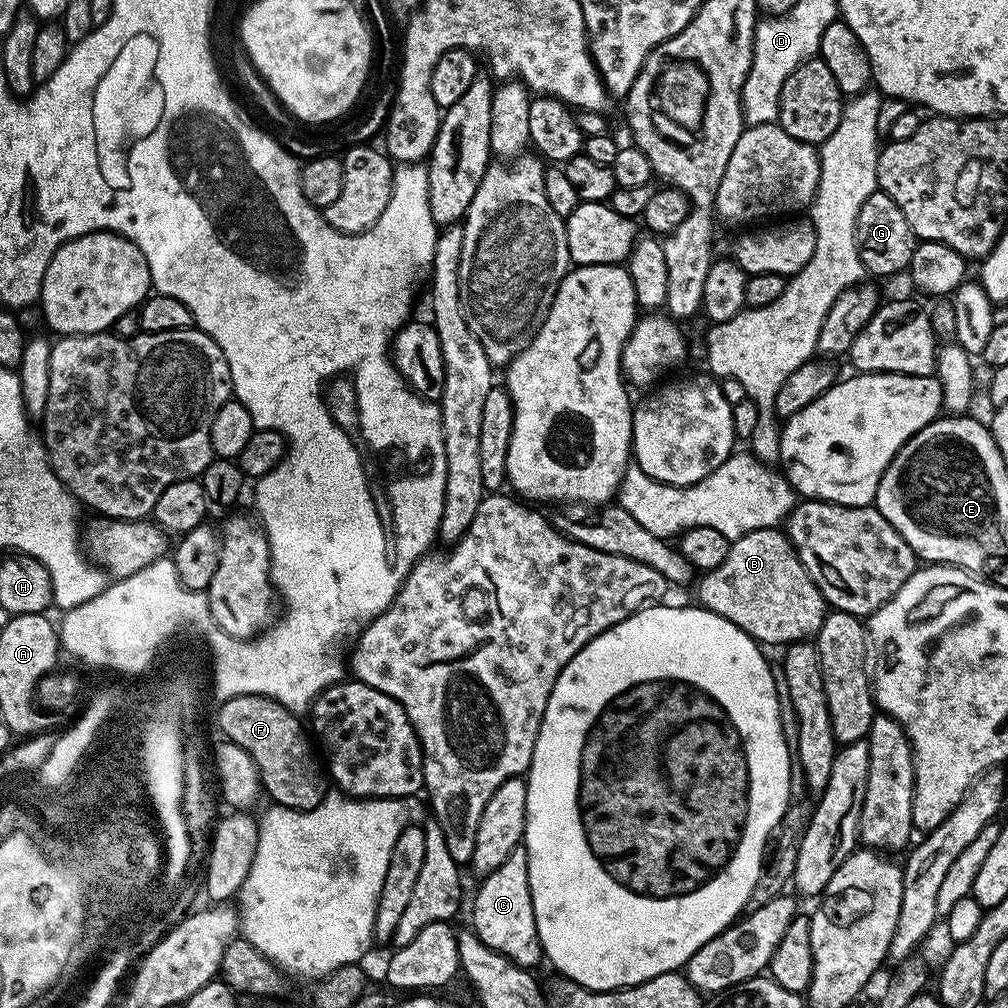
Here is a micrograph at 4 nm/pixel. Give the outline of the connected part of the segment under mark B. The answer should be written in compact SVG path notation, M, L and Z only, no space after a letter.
M759 528L745 536L732 541L730 554L726 554L726 562L714 570L703 573L695 581L696 596L699 607L710 612L717 612L722 618L734 622L746 635L761 645L780 644L787 646L800 640L811 641L818 634L830 605L824 595L814 586L810 574L806 574L806 566L802 566L796 548L788 540L787 531L775 528Z

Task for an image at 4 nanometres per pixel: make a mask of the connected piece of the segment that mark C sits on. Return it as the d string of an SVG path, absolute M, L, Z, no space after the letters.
M518 846L489 876L479 881L480 889L472 900L471 931L490 950L505 956L520 968L535 969L535 964L542 960L542 949L538 938L538 926L534 918L532 891L530 890L530 870L528 869L528 852Z

